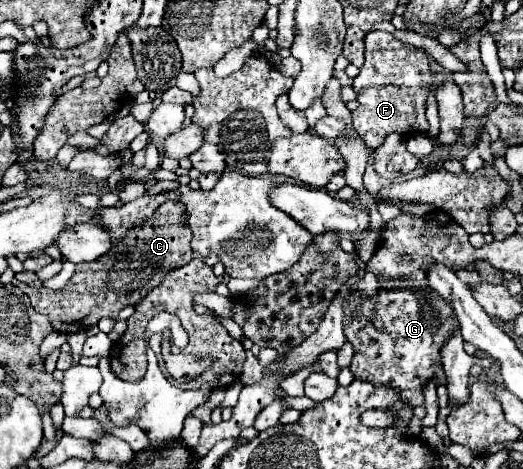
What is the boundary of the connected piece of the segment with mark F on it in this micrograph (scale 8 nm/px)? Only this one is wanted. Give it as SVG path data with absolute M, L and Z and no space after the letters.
M384 31L369 32L364 43L365 64L359 76L355 76L353 80L353 90L355 94L359 94L357 102L361 104L353 112L353 126L357 134L365 140L369 148L377 148L391 132L427 132L429 122L425 118L425 100L427 90L433 84L427 54L411 44L403 44Z

